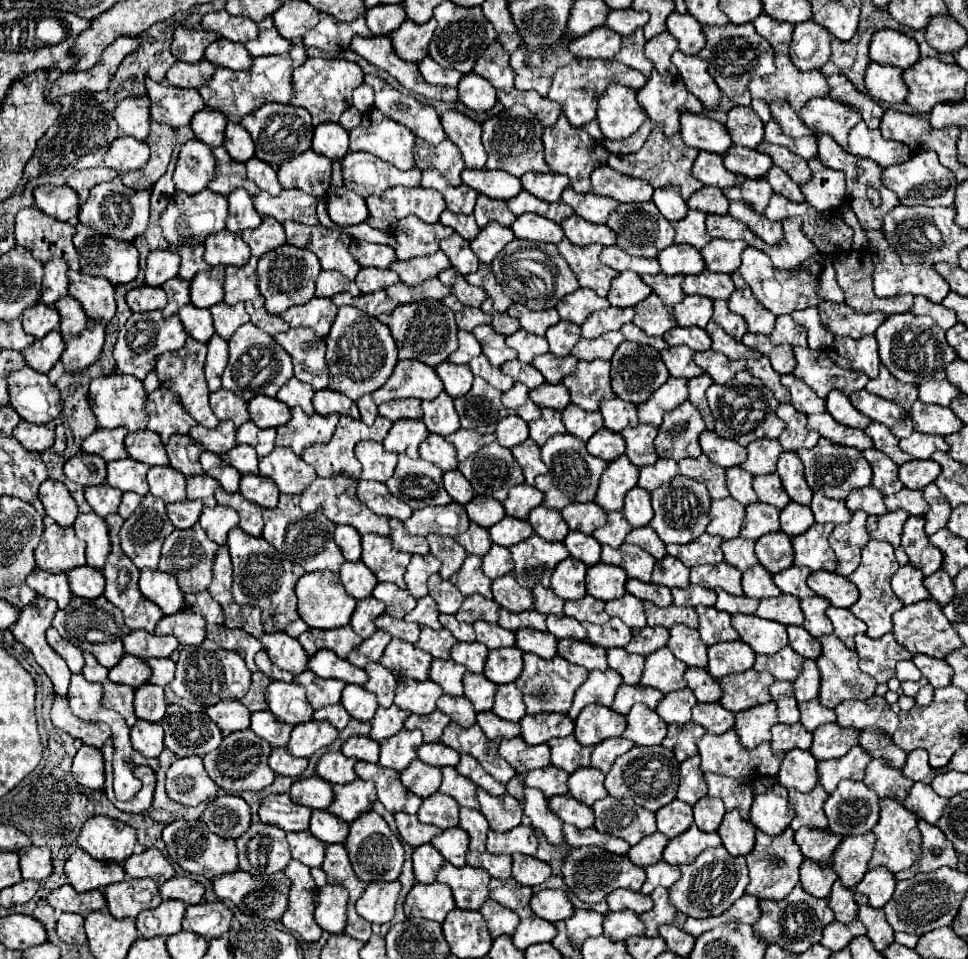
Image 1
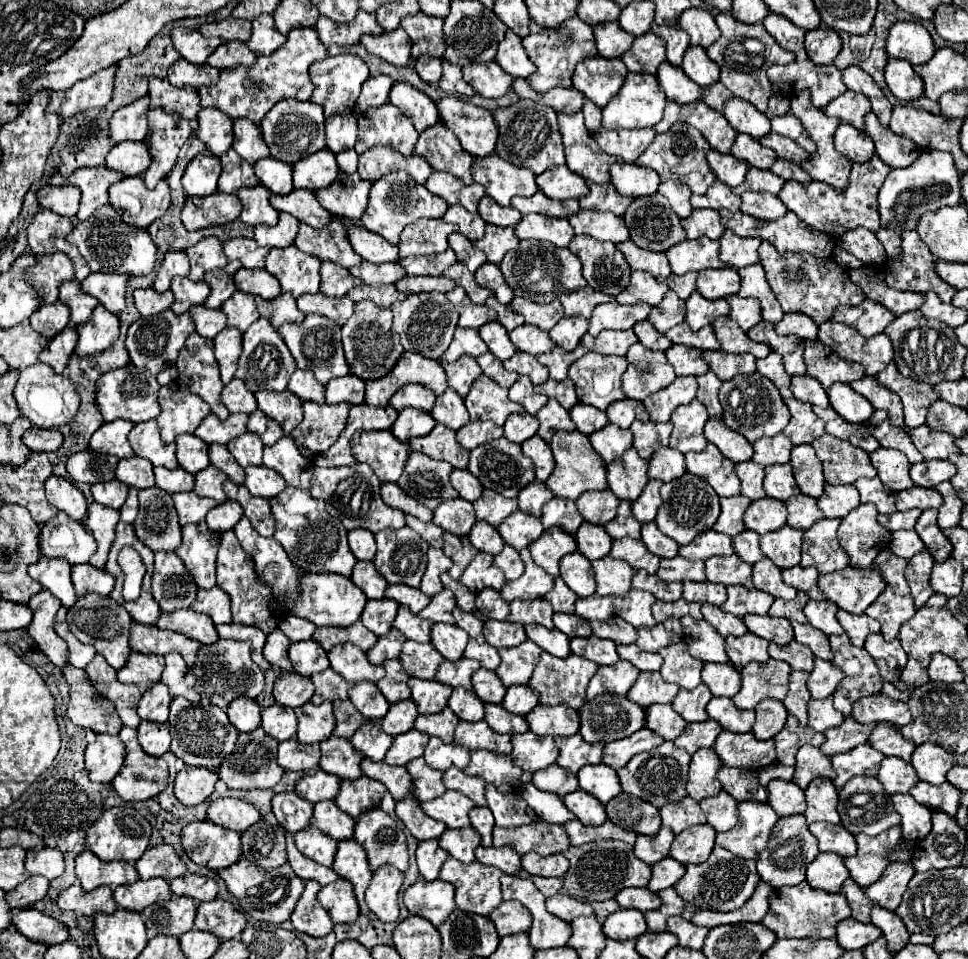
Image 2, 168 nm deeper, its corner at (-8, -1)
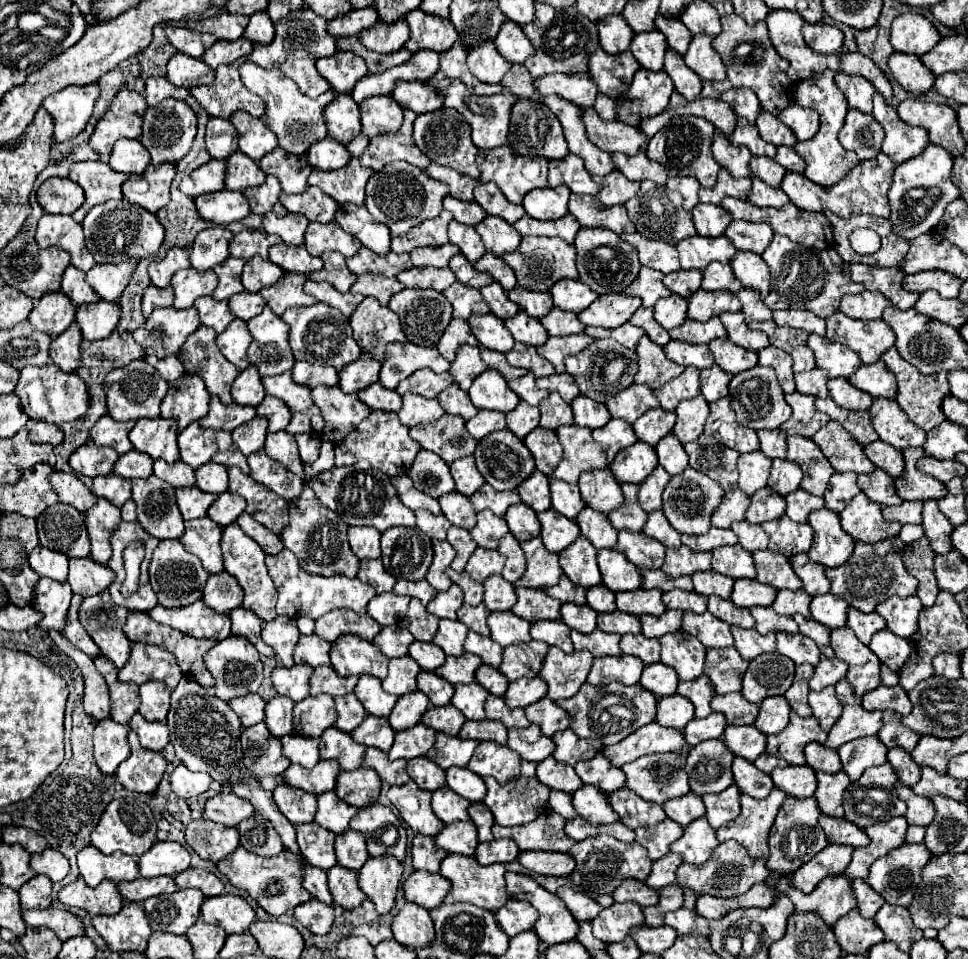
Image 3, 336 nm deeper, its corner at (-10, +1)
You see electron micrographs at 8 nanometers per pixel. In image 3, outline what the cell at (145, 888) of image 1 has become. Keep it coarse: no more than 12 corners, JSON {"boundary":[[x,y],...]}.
{"boundary":[[170,876],[136,878],[118,884],[122,898],[144,902],[146,898],[174,892]]}

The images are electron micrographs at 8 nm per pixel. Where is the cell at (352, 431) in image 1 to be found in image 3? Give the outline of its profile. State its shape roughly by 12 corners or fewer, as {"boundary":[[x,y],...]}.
{"boundary":[[370,384],[358,398],[370,410],[398,412],[398,392]]}

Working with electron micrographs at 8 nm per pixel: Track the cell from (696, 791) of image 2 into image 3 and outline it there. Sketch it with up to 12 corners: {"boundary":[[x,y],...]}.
{"boundary":[[706,740],[688,752],[690,790],[698,796],[734,782],[734,754]]}

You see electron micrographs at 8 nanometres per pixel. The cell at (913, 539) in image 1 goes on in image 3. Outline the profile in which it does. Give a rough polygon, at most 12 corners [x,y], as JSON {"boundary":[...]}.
{"boundary":[[936,500],[922,510],[924,534],[936,554],[952,550],[952,524]]}

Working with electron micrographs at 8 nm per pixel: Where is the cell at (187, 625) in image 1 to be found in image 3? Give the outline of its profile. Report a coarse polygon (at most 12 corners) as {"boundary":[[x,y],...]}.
{"boundary":[[202,600],[184,608],[154,606],[150,618],[192,638],[230,636],[228,614]]}

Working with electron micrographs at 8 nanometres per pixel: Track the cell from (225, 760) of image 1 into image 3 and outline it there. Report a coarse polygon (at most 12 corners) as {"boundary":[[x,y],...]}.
{"boundary":[[264,722],[244,728],[244,766],[258,780],[290,766]]}

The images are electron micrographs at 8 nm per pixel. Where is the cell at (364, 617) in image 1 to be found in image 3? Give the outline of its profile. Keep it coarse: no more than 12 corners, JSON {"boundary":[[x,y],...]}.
{"boundary":[[384,592],[368,602],[368,614],[390,626],[404,618],[408,596]]}

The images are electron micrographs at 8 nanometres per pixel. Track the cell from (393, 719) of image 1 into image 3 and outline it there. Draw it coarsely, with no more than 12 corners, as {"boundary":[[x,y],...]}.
{"boundary":[[420,692],[398,698],[390,726],[400,732],[420,722],[428,698]]}

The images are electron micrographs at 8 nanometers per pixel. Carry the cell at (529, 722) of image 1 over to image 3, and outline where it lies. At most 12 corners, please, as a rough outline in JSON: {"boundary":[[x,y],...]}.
{"boundary":[[550,698],[526,706],[544,736],[570,726],[568,712]]}

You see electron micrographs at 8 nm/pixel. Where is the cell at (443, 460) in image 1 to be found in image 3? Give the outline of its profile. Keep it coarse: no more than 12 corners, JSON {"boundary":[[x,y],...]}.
{"boundary":[[460,416],[410,428],[420,448],[448,464],[472,456],[476,440]]}

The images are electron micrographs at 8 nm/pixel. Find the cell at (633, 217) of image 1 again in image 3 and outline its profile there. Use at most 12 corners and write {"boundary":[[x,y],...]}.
{"boundary":[[650,180],[626,210],[648,240],[696,234],[680,194]]}

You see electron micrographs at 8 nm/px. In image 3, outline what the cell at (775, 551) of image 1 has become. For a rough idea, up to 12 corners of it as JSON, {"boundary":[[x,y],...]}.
{"boundary":[[788,516],[762,524],[768,550],[788,558],[808,552],[812,526]]}

